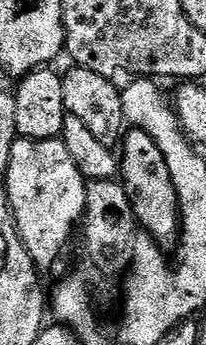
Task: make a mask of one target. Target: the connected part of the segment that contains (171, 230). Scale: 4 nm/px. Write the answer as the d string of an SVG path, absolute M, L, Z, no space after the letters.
M144 129L126 130L121 142L121 183L129 195L138 228L146 236L158 241L160 246L174 246L181 237L177 187L173 187L169 167L165 167L165 155L161 155L161 147L153 143L153 135L149 135Z

